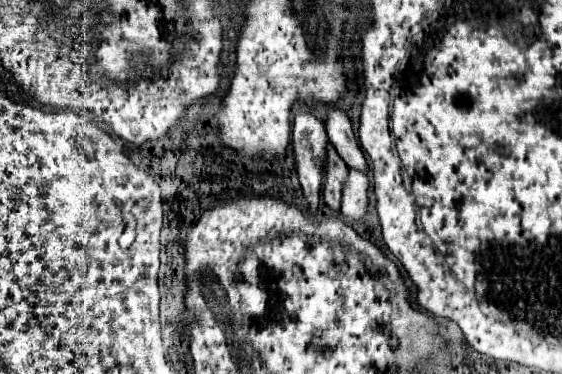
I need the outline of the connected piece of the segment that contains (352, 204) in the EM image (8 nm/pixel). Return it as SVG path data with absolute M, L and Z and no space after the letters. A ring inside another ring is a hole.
M348 167L348 177L342 187L342 209L340 209L344 217L360 219L366 213L368 207L366 189L368 189L368 177L362 171Z

